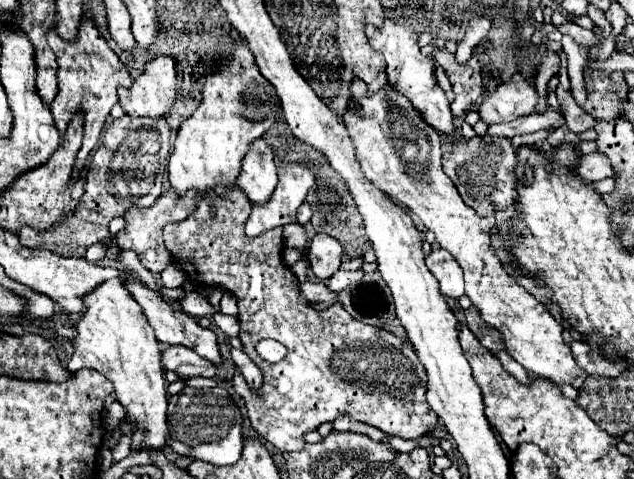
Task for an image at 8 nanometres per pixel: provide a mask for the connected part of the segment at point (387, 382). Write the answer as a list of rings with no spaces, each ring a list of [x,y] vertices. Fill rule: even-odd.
[[[238,186],[226,198],[202,198],[198,208],[184,222],[168,224],[164,228],[164,244],[170,250],[174,262],[182,266],[188,278],[196,284],[204,286],[222,286],[238,298],[238,308],[242,310],[242,326],[240,326],[240,342],[242,350],[252,358],[252,362],[262,372],[262,388],[252,392],[246,384],[242,372],[234,368],[234,390],[240,394],[248,408],[248,418],[252,428],[274,448],[280,452],[296,452],[304,448],[304,432],[316,430],[324,422],[332,422],[340,414],[348,414],[358,422],[380,428],[390,436],[398,436],[404,440],[418,438],[436,428],[438,416],[430,412],[426,404],[426,374],[408,342],[402,342],[394,334],[362,324],[354,320],[340,302],[330,306],[324,312],[318,312],[306,304],[296,290],[296,276],[282,260],[282,228],[274,228],[264,232],[258,238],[248,238],[244,234],[244,220],[248,218],[248,202]],[[210,206],[218,206],[216,214],[210,214]],[[262,338],[274,338],[286,346],[288,354],[278,364],[268,364],[262,360],[254,348],[254,344]]]

